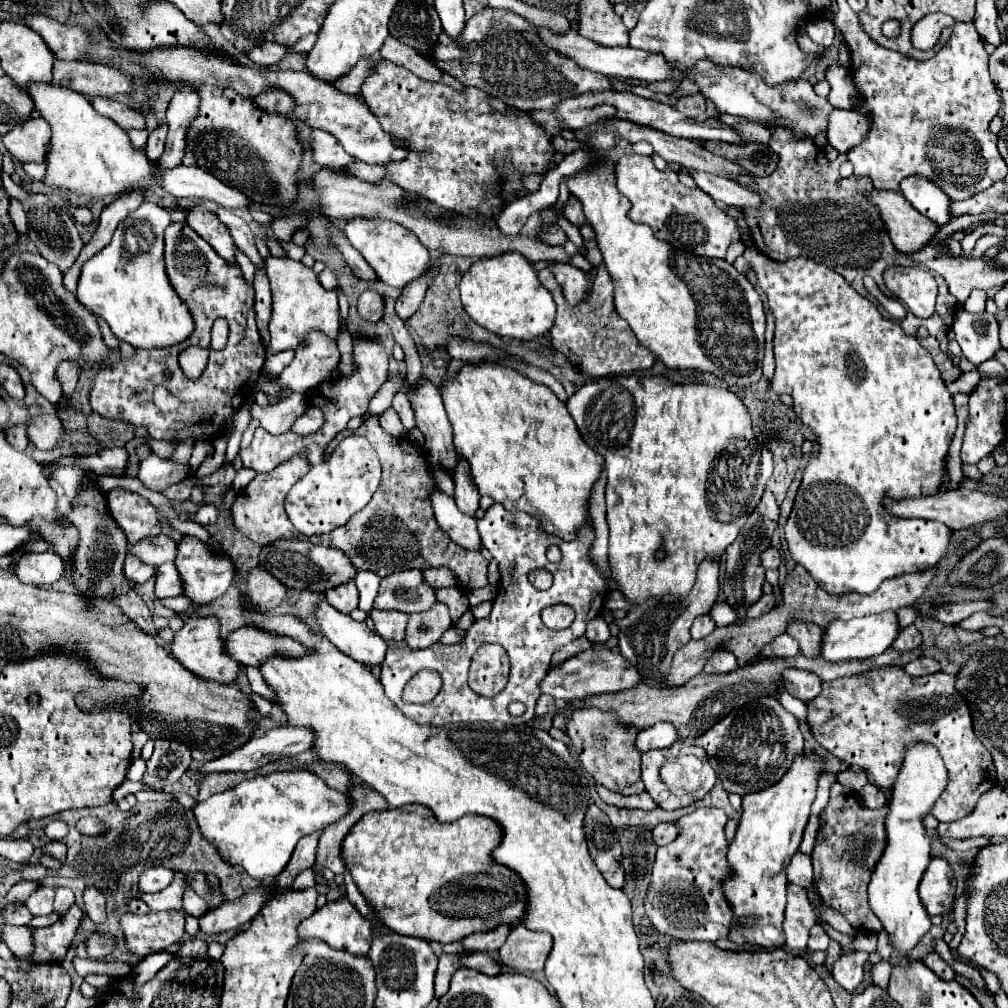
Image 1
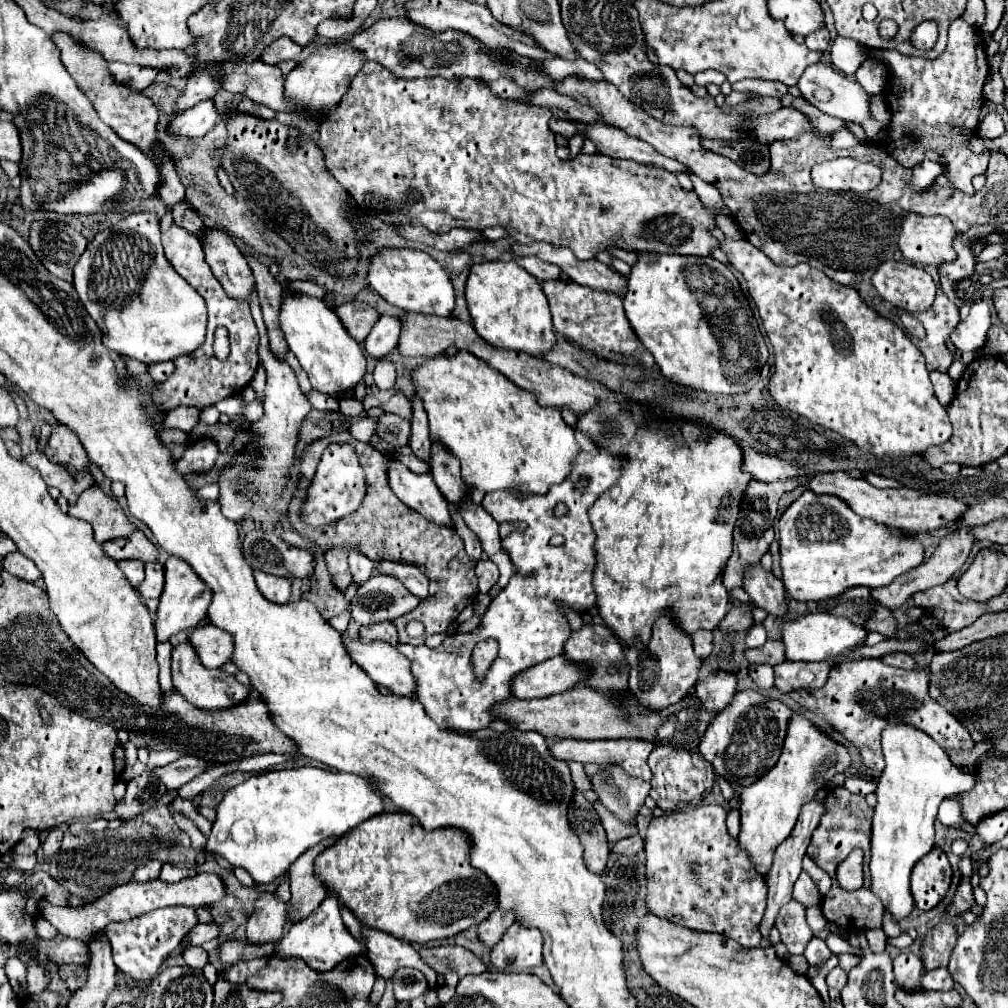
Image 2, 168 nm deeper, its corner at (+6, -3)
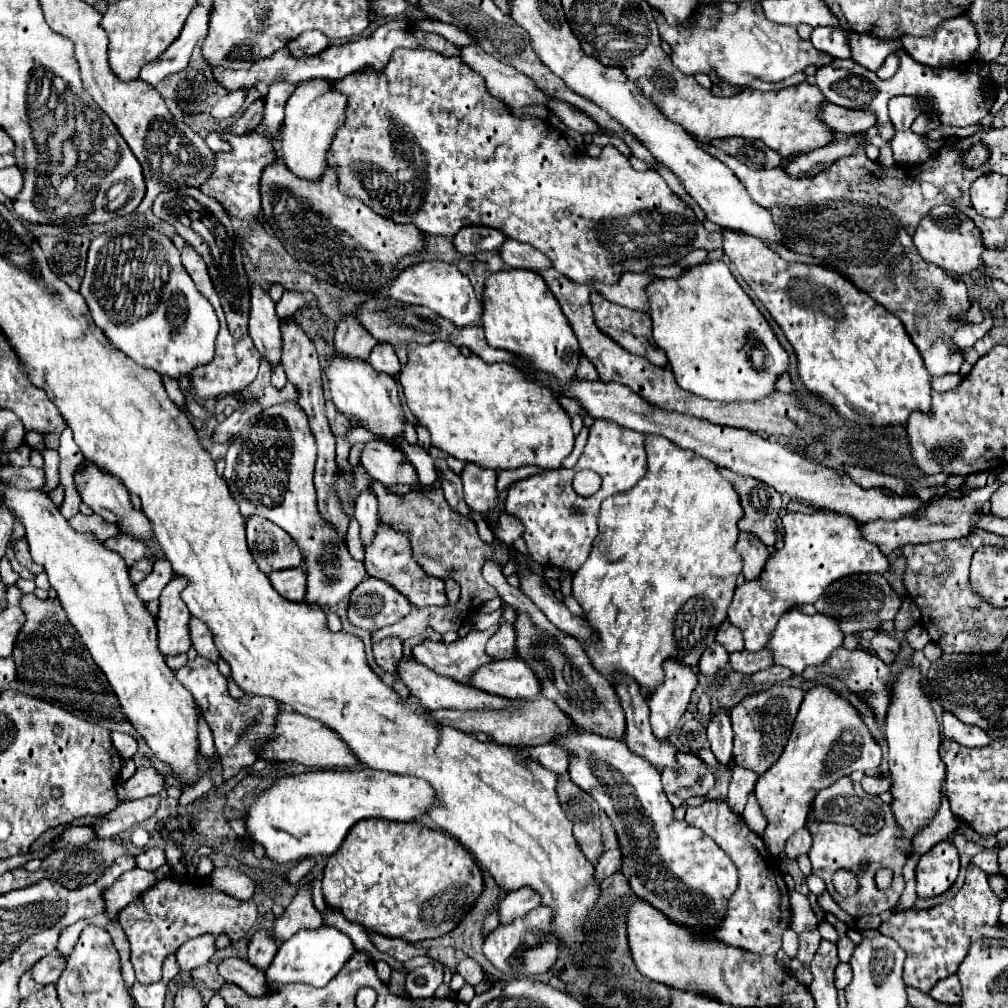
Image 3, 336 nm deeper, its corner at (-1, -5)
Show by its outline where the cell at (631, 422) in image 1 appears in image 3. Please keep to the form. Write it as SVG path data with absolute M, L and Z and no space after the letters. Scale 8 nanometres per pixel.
M646 437L644 449L646 449L646 459L648 459L648 469L646 469L646 475L640 479L640 483L636 483L632 489L628 489L628 493L612 495L608 501L602 501L600 513L598 513L600 533L594 541L594 549L592 549L588 561L576 571L576 575L572 579L572 595L582 605L588 623L600 633L600 641L596 645L588 645L588 649L586 649L592 665L608 681L614 673L626 673L632 679L636 679L644 691L650 691L658 683L662 683L662 679L664 679L662 663L668 657L674 657L674 659L688 663L688 665L696 665L702 651L714 641L714 635L716 635L720 623L726 619L728 605L732 603L732 595L736 589L736 577L742 573L742 557L740 557L740 553L736 553L736 541L738 541L738 521L744 513L740 509L740 497L736 497L736 489L732 489L732 483L728 483L720 475L720 469L716 465L712 465L712 461L704 461L704 457L694 455L694 453L678 453L678 447L664 437Z

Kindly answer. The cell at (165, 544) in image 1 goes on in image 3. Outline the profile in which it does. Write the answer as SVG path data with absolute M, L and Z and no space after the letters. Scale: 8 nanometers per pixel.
M120 533L120 535L104 541L104 545L106 545L110 551L116 551L116 553L126 561L128 567L130 567L134 561L146 557L146 551L148 551L148 547L144 545L144 541L136 541L136 537L128 537L128 533Z

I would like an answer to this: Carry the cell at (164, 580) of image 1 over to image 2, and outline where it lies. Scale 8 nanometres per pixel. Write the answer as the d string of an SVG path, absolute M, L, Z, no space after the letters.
M151 561L145 563L145 579L143 583L137 587L139 595L143 595L145 599L149 597L159 597L163 591L165 579L163 579L163 565L159 561Z

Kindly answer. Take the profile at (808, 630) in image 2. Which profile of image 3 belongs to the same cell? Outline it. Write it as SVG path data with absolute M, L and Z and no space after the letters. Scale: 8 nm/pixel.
M790 609L788 613L784 613L778 621L776 631L772 633L770 641L768 641L768 649L774 651L774 663L788 667L792 673L800 675L806 667L810 665L822 665L824 661L828 661L830 653L838 647L842 647L844 643L844 635L840 631L840 625L834 617L816 613L816 615L804 615L798 609Z

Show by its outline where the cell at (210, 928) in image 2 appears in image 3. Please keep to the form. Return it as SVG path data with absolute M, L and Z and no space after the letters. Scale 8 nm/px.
M208 933L204 937L194 937L192 941L186 941L178 951L176 951L176 959L182 971L194 971L200 965L208 963L208 959L214 955L216 947L216 937L208 937Z

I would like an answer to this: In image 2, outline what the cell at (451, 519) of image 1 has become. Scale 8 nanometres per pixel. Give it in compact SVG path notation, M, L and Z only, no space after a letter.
M391 457L389 467L387 467L387 479L389 479L391 491L407 507L425 515L425 519L429 519L433 523L451 525L449 523L449 503L441 495L439 487L435 485L435 481L429 473L415 475L401 461Z

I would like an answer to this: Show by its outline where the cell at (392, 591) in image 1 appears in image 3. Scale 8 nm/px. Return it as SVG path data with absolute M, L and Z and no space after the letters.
M366 577L352 593L348 603L348 619L352 625L370 633L386 625L398 623L412 609L412 603L386 581Z

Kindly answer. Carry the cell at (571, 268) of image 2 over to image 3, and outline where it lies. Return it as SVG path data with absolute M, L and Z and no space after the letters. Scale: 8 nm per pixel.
M624 271L616 285L594 285L594 291L598 291L604 299L616 305L638 309L638 311L648 311L648 299L646 299L644 287L650 281L652 281L650 275Z

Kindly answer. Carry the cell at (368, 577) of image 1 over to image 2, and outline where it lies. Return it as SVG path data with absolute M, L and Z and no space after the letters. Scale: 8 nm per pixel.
M353 549L353 551L349 551L349 567L351 567L351 573L353 573L353 581L357 585L361 585L361 583L365 583L365 579L369 579L373 575L375 561L371 561L361 551Z

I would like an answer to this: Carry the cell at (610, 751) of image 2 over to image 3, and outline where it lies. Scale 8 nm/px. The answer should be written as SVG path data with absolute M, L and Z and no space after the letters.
M540 745L540 747L528 747L526 753L538 761L540 765L544 765L546 769L558 773L558 775L566 775L568 773L568 761L570 761L570 753L566 749L562 749L560 745Z

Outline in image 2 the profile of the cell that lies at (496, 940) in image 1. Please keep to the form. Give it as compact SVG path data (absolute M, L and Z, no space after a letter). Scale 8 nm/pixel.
M495 909L487 921L483 921L479 925L479 939L487 945L487 947L493 947L501 937L503 933L509 929L509 925L515 921L515 911L509 909L509 911L503 911L503 909Z

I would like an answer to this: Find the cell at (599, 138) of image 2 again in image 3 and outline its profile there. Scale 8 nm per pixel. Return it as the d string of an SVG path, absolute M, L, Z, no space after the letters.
M550 101L548 109L554 111L566 127L570 127L582 135L604 133L604 129L600 129L600 125L596 125L596 121L592 121L592 117L588 117L588 113L584 113L582 109L576 109L574 105L568 105L566 101Z

